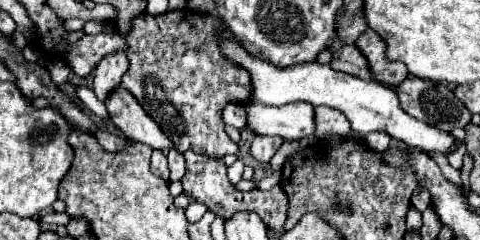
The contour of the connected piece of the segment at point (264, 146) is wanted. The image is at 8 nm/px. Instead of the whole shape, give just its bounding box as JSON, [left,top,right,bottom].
[251,138,283,164]

